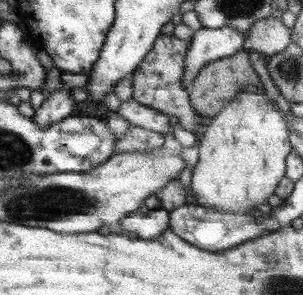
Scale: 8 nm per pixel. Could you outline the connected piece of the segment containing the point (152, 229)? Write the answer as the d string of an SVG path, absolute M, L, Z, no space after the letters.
M157 207L147 213L138 212L121 219L121 226L140 239L156 239L169 228L169 212Z

